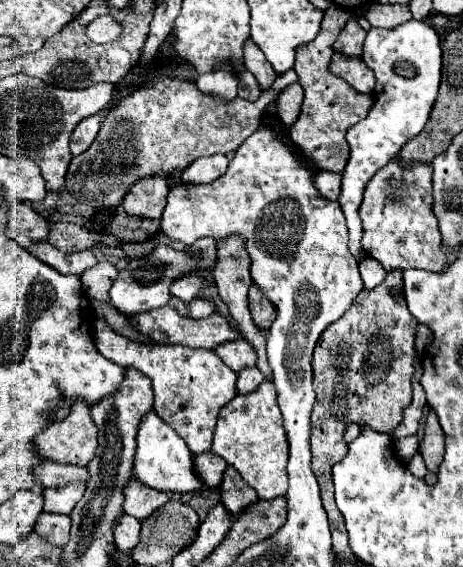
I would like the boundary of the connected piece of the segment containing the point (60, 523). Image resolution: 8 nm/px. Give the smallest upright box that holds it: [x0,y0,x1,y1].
[35,513,71,547]

